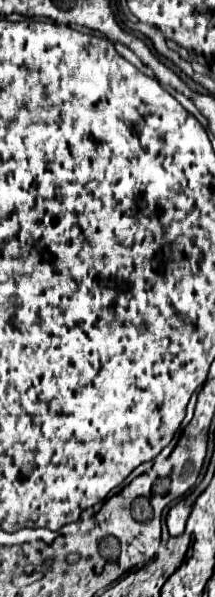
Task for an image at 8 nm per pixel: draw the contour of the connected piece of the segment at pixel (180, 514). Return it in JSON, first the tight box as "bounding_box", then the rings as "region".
{"bounding_box":[166,493,198,535],"region":[[[192,493],[184,499],[180,499],[174,507],[170,507],[168,515],[166,515],[166,525],[168,525],[168,531],[170,535],[180,535],[184,531],[184,525],[186,525],[186,519],[188,519],[188,513],[192,509],[192,503],[196,501],[196,495],[198,493]]]}

